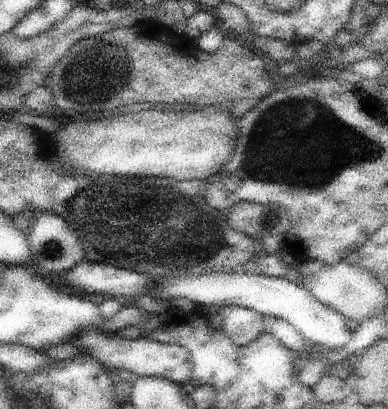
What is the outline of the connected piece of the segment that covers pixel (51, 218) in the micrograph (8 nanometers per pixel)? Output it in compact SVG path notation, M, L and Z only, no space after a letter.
M37 213L27 236L34 263L50 273L68 272L86 258L77 233L56 213Z

